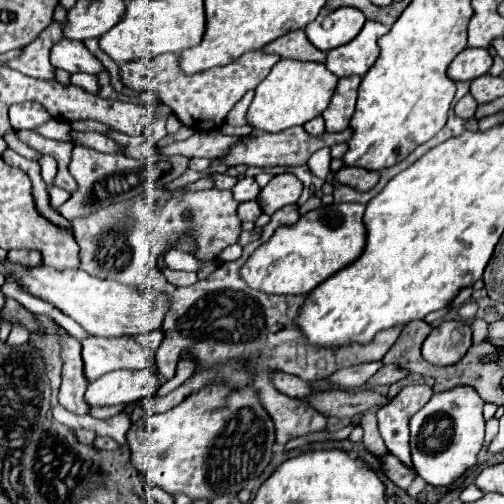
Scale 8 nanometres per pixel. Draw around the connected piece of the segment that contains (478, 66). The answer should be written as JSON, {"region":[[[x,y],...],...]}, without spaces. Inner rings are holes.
{"region":[[[464,48],[448,66],[448,76],[454,82],[474,80],[486,74],[492,66],[492,56],[486,48]]]}

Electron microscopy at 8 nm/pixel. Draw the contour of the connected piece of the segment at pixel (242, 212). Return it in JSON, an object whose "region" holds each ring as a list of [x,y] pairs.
{"region":[[[256,200],[254,202],[244,202],[238,208],[238,216],[240,216],[242,222],[246,222],[246,220],[252,220],[254,222],[260,214],[262,214],[262,208],[260,208],[260,204]]]}

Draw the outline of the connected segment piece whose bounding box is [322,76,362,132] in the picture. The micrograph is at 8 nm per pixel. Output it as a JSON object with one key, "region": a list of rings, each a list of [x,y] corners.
{"region":[[[358,76],[340,78],[338,88],[332,96],[332,102],[322,114],[322,118],[326,122],[326,132],[342,132],[348,128],[348,122],[350,122],[354,106],[356,106],[360,80],[362,78],[358,78]]]}

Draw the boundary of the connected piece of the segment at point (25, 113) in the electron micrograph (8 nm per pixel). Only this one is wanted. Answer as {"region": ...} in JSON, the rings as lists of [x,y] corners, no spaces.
{"region":[[[30,102],[12,106],[8,116],[10,116],[10,126],[14,130],[26,130],[26,128],[30,130],[30,128],[36,128],[42,122],[50,120],[50,114],[40,104],[30,104]]]}

